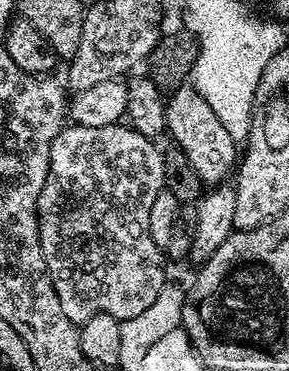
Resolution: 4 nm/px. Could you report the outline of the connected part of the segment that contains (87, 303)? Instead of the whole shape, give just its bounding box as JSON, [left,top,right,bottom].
[37,123,167,327]

